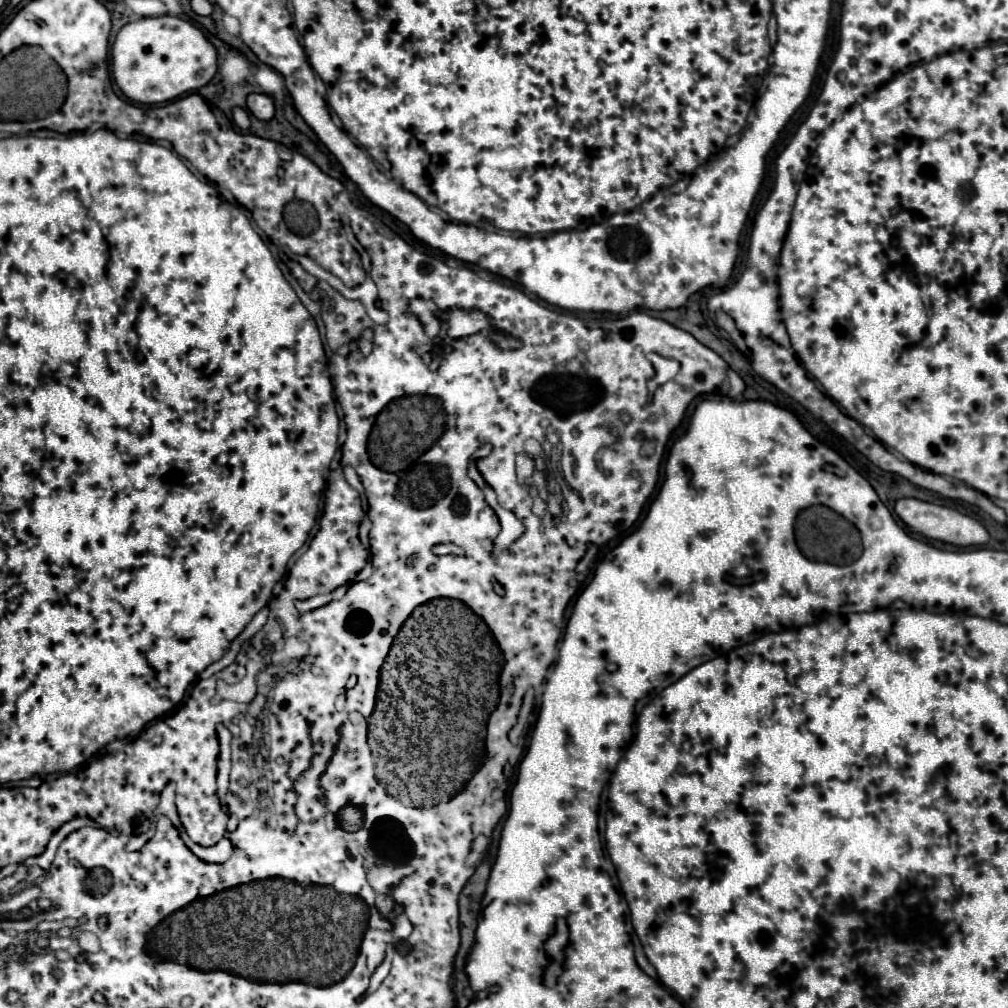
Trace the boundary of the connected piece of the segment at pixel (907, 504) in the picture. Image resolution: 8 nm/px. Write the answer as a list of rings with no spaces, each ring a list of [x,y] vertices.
[[[903,497],[903,499],[897,499],[895,513],[901,517],[901,521],[909,529],[913,529],[915,533],[919,533],[923,537],[929,537],[929,539],[953,543],[953,545],[959,545],[959,547],[975,547],[975,545],[985,545],[989,541],[987,529],[977,519],[973,519],[969,515],[963,515],[953,507],[927,503],[927,501],[915,499],[915,497]]]

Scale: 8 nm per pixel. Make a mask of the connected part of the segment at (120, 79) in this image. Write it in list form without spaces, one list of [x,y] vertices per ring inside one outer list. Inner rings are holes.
[[[143,17],[123,25],[117,33],[111,45],[111,69],[125,97],[153,105],[207,85],[217,71],[217,53],[197,27],[179,17]]]

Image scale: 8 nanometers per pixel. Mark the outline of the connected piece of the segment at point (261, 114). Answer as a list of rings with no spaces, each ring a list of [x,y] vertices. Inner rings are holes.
[[[251,93],[247,97],[247,109],[261,121],[269,121],[273,117],[273,113],[275,113],[271,97],[265,95],[265,93]]]

